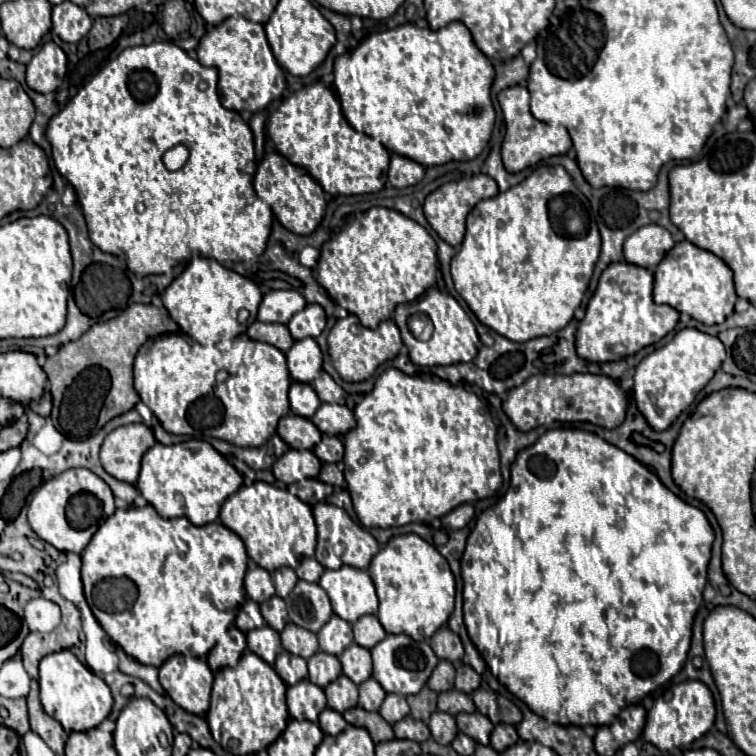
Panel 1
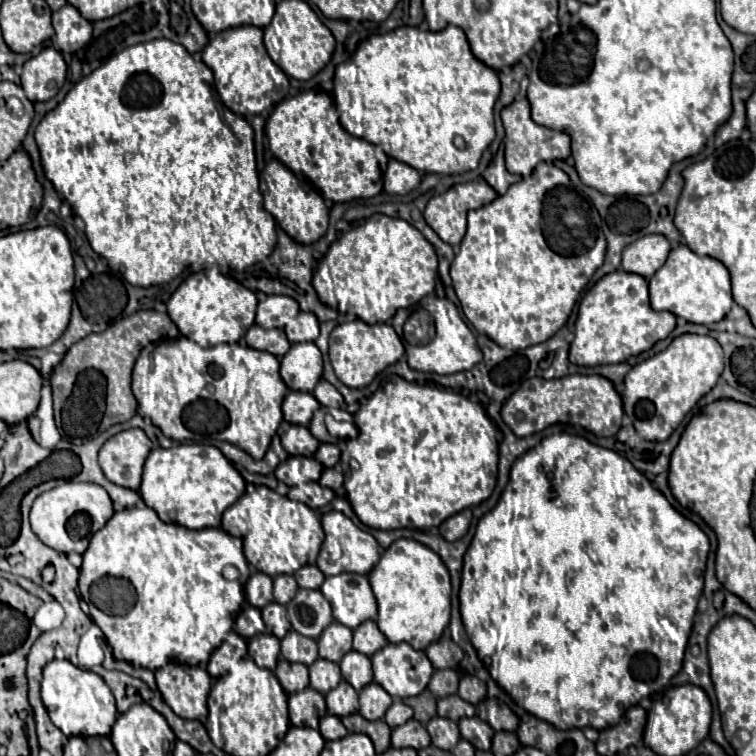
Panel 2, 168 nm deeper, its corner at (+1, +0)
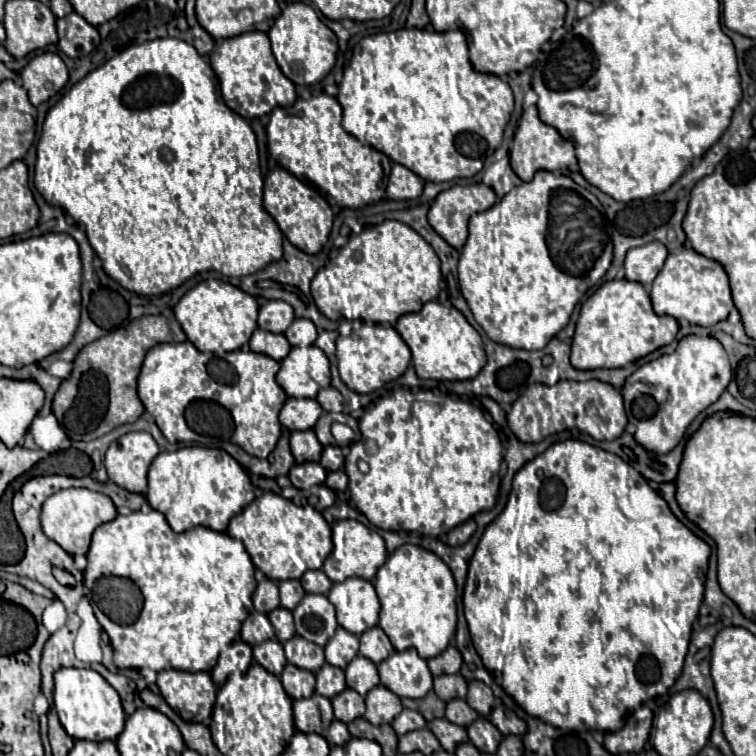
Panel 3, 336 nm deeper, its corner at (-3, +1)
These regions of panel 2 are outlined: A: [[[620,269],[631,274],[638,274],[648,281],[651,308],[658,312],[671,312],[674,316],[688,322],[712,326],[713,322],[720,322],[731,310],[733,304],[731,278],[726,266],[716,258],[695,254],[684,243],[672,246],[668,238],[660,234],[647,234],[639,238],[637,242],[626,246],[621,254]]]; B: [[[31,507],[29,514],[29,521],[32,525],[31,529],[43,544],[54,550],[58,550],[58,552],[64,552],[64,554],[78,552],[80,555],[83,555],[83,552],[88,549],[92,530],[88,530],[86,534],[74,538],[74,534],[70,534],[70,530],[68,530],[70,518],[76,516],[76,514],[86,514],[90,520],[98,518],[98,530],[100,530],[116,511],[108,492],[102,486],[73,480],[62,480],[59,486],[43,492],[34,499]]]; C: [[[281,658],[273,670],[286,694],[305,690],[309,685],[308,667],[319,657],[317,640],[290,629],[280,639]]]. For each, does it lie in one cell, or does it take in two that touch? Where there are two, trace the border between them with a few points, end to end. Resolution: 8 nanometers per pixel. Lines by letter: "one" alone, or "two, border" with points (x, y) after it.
A: two, border (672, 246), (667, 257), (649, 278), (648, 282)
B: one
C: two, border (281, 657), (288, 661), (302, 663), (307, 667)

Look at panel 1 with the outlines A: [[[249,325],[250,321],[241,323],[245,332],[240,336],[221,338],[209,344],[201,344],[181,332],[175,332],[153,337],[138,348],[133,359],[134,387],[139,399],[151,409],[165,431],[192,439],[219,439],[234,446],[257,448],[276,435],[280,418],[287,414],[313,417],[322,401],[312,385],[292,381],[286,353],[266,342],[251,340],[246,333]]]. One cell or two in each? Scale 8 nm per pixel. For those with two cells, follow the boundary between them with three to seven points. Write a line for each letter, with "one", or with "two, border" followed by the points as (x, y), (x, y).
A: two, border (292, 381), (287, 394), (290, 412)

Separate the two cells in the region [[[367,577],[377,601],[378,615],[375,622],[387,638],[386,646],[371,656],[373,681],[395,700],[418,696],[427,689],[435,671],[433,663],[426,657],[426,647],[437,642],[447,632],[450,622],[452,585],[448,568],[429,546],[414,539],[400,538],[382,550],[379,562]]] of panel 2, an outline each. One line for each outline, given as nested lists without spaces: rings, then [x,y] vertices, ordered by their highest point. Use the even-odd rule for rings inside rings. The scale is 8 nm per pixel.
[[[400,538],[382,550],[379,562],[367,577],[377,601],[375,622],[386,636],[387,643],[407,642],[419,651],[425,651],[427,646],[437,642],[447,632],[451,615],[451,576],[444,561],[429,546],[414,539]]]
[[[386,643],[381,650],[375,651],[371,656],[373,678],[376,684],[382,686],[391,698],[403,700],[404,698],[418,696],[429,686],[431,676],[435,671],[433,663],[426,657],[425,651],[419,651],[410,643]]]

